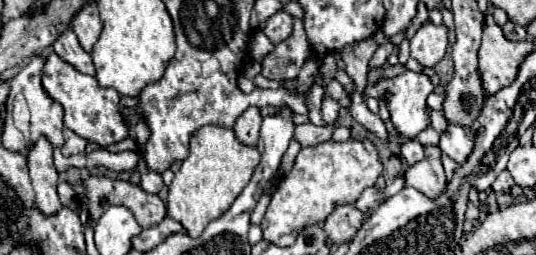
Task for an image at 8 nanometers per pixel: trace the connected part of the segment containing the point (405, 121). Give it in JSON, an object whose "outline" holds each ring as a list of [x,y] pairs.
{"outline":[[[406,71],[404,75],[398,75],[398,77],[384,77],[376,83],[366,83],[366,89],[362,95],[364,95],[364,99],[374,97],[378,101],[386,101],[386,107],[390,111],[390,119],[392,119],[396,131],[408,139],[414,139],[418,133],[422,133],[430,125],[428,107],[424,107],[424,101],[432,93],[432,89],[434,89],[434,85],[424,73]]]}

